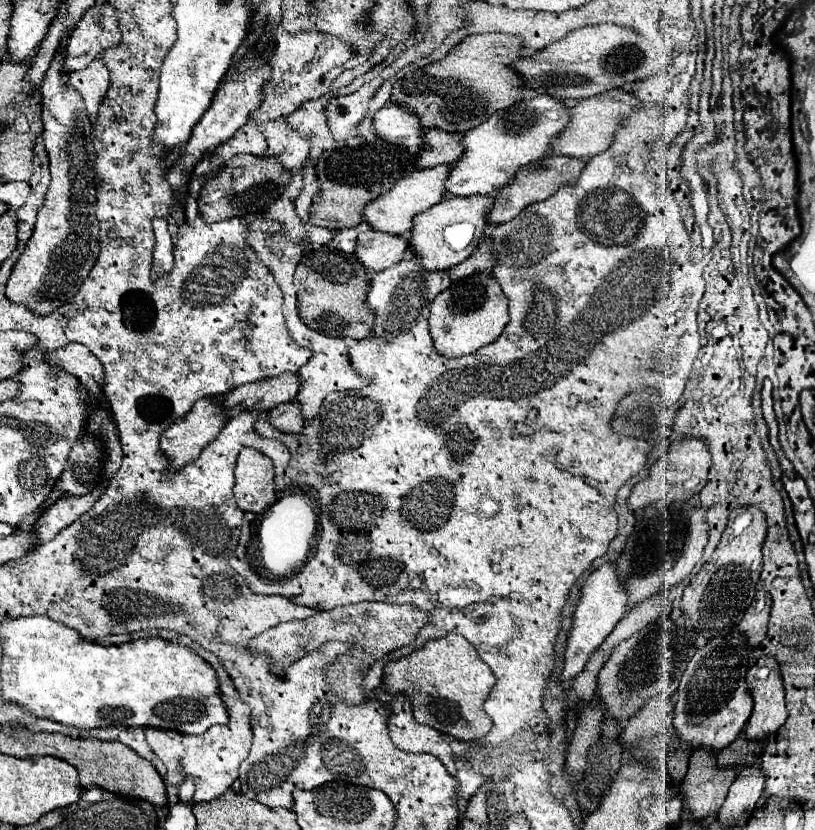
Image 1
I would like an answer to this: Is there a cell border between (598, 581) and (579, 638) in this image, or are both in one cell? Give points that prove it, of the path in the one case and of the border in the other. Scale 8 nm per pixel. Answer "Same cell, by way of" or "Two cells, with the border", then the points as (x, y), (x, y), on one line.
Same cell, by way of (600, 612)

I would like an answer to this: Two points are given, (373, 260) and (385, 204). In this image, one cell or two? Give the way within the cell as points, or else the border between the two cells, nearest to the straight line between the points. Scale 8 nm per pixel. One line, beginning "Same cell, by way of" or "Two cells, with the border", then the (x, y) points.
Two cells, with the border (370, 227), (374, 228), (376, 231), (384, 231), (384, 233), (406, 236)

